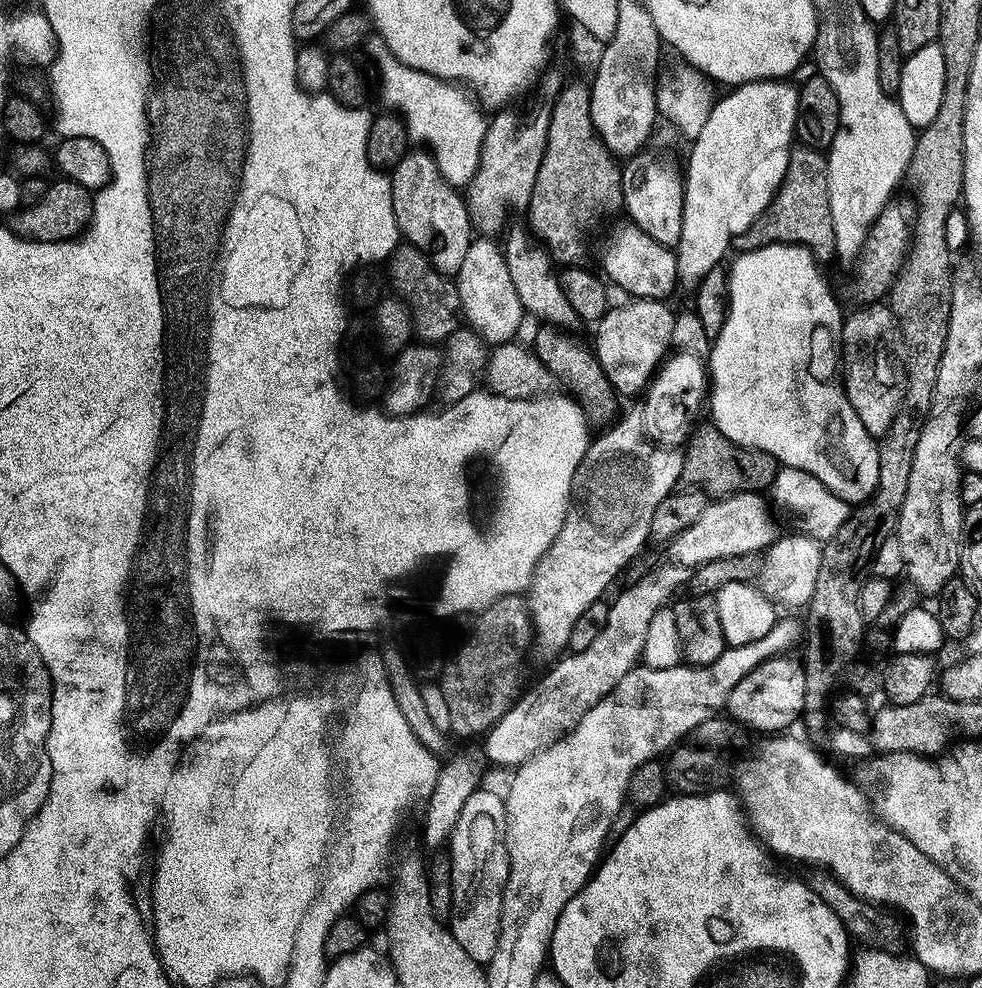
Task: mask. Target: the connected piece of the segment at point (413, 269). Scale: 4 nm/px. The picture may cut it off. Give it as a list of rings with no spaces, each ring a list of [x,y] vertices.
[[[407,242],[397,244],[387,261],[386,275],[391,291],[407,303],[408,311],[412,313],[412,330],[417,341],[444,342],[461,327],[460,299],[455,279],[434,270],[417,248]]]

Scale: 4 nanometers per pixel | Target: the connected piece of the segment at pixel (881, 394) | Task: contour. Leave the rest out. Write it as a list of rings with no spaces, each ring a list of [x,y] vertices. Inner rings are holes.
[[[868,302],[860,307],[864,308],[844,316],[844,329],[840,335],[844,392],[862,426],[866,426],[873,438],[883,438],[904,397],[904,362],[891,307],[884,302]]]

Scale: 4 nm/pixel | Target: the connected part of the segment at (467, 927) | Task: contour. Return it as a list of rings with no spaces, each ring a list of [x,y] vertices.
[[[477,790],[466,799],[450,841],[453,872],[450,931],[458,946],[481,966],[487,965],[498,946],[504,883],[508,881],[508,855],[502,831],[505,826],[504,796]]]

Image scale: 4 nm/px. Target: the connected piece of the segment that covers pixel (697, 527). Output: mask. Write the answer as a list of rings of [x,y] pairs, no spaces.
[[[735,492],[723,500],[705,503],[698,522],[675,536],[670,542],[671,559],[687,568],[695,569],[706,562],[718,558],[734,558],[760,554],[769,547],[778,536],[778,531],[768,517],[768,508],[764,505],[763,495],[756,492]]]

